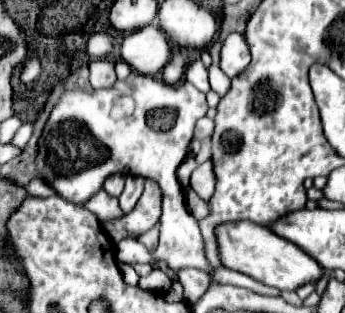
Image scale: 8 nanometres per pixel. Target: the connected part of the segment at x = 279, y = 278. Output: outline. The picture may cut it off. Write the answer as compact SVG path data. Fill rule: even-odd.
M250 220L228 222L216 230L216 236L220 246L220 258L226 268L248 274L266 286L278 288L280 292L296 292L300 286L310 282L316 284L324 276L322 266L312 256L306 256L304 250L300 250L290 240L280 238L270 228L258 226Z

